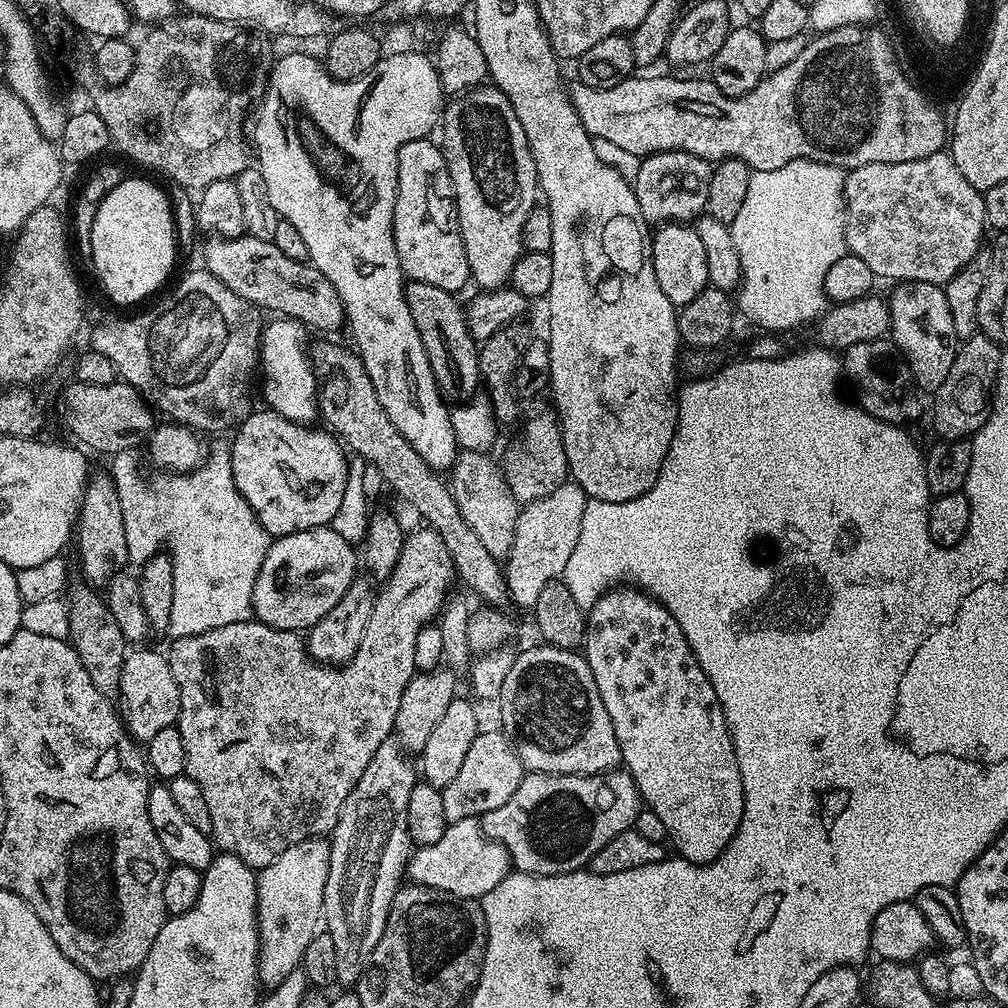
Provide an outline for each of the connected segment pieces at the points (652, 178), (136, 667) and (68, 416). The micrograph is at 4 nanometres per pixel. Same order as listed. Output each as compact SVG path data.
M684 151L656 152L639 161L632 185L642 216L650 226L695 221L705 210L709 192L711 165Z
M148 646L129 651L120 671L118 699L118 712L124 727L137 742L150 741L158 730L175 725L180 718L180 687L174 682L174 670L170 670L167 655L163 651L151 652Z
M72 382L72 385L60 396L60 416L64 419L65 426L81 440L79 443L85 449L93 448L96 452L108 452L107 454L135 449L137 447L135 444L140 439L141 443L154 427L151 411L153 412L153 409L148 401L140 395L137 388L123 382L117 382L110 386L90 386L89 384Z

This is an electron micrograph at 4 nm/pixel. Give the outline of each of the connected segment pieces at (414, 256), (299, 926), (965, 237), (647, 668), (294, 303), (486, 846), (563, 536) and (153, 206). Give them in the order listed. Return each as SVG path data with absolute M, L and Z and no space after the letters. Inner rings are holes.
M428 138L406 142L406 146L398 150L398 190L394 202L392 237L398 250L400 268L408 280L430 282L430 286L438 286L456 294L464 283L469 283L468 259L460 224L456 220L456 201L452 194L452 179L446 166L444 150L439 143L431 144L432 142Z
M311 836L308 840L282 850L274 862L259 869L256 877L256 931L260 934L260 953L256 956L256 974L261 985L271 990L282 982L282 978L301 967L306 946L316 937L324 915L324 891L328 877L331 843L327 839Z
M941 150L930 158L918 158L914 162L871 164L851 169L844 181L844 202L847 251L862 258L881 281L926 282L943 286L981 251L980 239L986 229L984 197L966 182L966 178L962 178L962 170L954 166L947 151Z
M617 586L609 588L603 596L599 596L592 608L586 612L586 631L582 645L582 655L588 661L590 674L594 674L594 686L598 686L598 694L602 694L602 706L606 706L606 714L610 714L610 722L614 722L614 734L618 738L620 759L623 767L632 776L636 789L640 792L640 799L646 805L647 811L658 814L662 823L666 825L668 840L677 848L683 859L691 864L708 864L716 860L726 850L726 846L734 838L738 826L742 822L744 809L744 787L736 761L736 751L732 745L732 733L728 730L728 723L722 714L722 706L718 702L718 694L714 694L714 686L710 686L710 678L698 666L678 622L661 606L658 600L652 599L647 592L635 586Z
M213 235L204 244L203 267L214 278L221 280L234 294L257 309L269 308L272 314L296 320L305 329L317 328L320 332L336 332L345 327L344 307L338 290L330 286L330 278L319 272L311 262L286 258L271 240L242 236Z
M471 816L451 821L442 838L438 838L438 842L419 845L408 857L406 876L413 884L437 888L440 892L458 897L459 900L476 900L484 897L490 890L494 890L494 886L498 886L498 882L502 882L502 878L506 878L509 871L508 852L499 842L490 840L484 832L481 821Z
M575 482L558 485L546 498L535 500L533 504L523 505L519 509L514 530L514 542L502 564L504 583L507 595L518 607L531 609L538 602L538 594L551 580L560 580L566 570L566 562L570 562L570 554L574 554L574 545L578 542L578 533L582 530L582 514L588 505L588 497Z
M124 179L98 206L90 242L90 263L96 267L96 276L105 294L114 303L136 304L147 296L155 297L178 259L176 224L169 193L148 180Z

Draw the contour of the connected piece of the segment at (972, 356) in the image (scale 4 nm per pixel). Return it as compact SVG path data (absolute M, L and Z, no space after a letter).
M977 334L957 347L954 366L946 374L946 382L935 389L936 405L932 408L932 424L941 441L963 440L984 425L990 411L990 393L1000 371L1001 345L989 336Z

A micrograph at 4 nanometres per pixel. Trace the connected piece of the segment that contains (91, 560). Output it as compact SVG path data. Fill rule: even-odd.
M93 471L84 486L84 500L80 503L74 529L74 544L80 547L80 564L84 567L83 579L93 586L107 586L112 577L129 563L128 540L126 522L122 518L122 502L111 471Z

